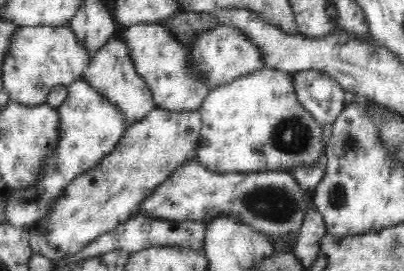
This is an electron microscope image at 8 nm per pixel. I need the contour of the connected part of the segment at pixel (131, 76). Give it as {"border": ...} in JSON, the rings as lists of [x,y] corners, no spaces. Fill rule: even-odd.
{"border":[[[113,35],[111,39],[95,53],[87,69],[83,71],[83,79],[87,80],[99,94],[103,94],[111,104],[119,106],[119,110],[125,116],[127,127],[141,121],[151,110],[156,108],[153,101],[154,95],[149,90],[147,82],[135,70],[135,64],[129,56],[129,48],[123,37]]]}

